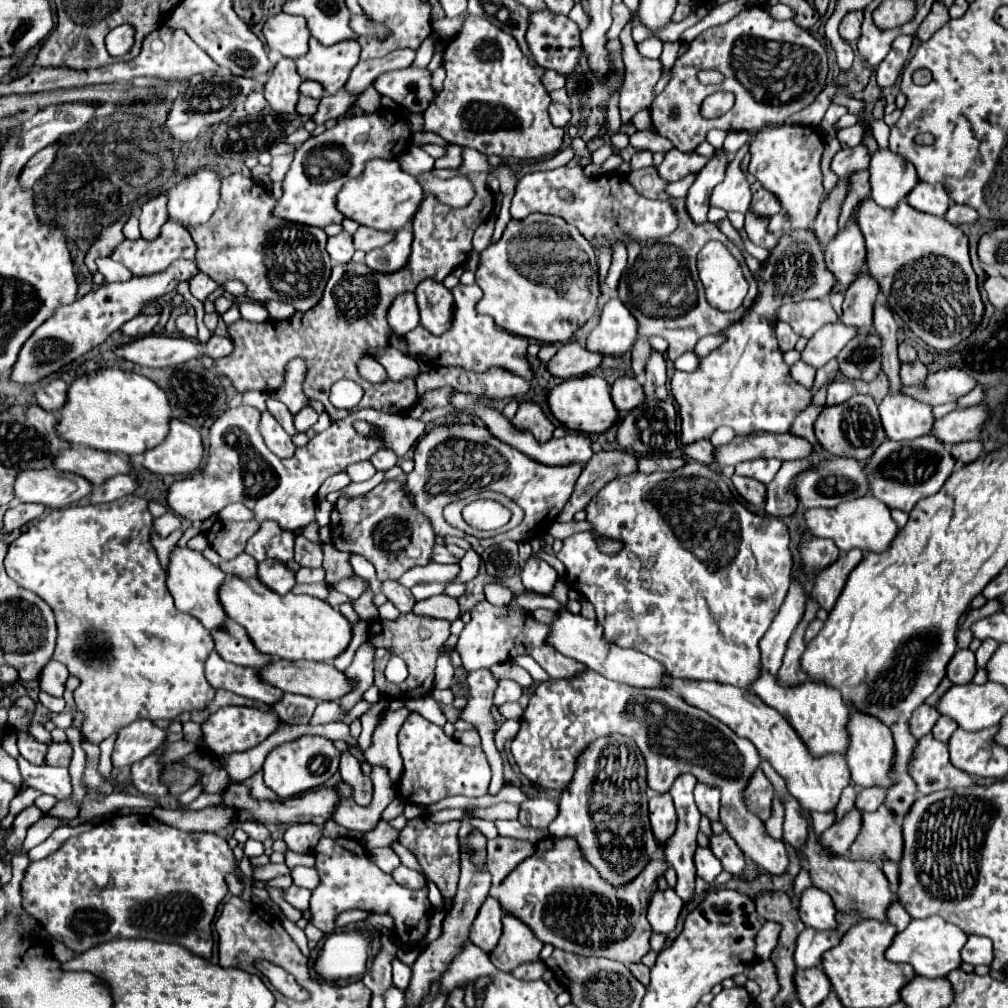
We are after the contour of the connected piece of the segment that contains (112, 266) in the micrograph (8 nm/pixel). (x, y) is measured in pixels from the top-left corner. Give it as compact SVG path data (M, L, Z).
M110 257L99 258L97 261L98 271L104 276L105 282L127 281L132 277L131 272L123 265L115 262Z

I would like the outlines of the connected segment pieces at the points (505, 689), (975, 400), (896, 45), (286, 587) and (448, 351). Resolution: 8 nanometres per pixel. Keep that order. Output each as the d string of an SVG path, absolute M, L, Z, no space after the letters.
M499 680L493 702L495 702L495 706L501 706L505 702L517 702L521 698L521 694L523 694L523 688L515 680Z
M978 384L969 394L959 398L958 409L980 404L984 399L984 390Z
M897 36L895 38L889 56L877 68L877 84L879 84L879 88L885 90L885 88L895 84L897 76L901 74L905 62L907 62L911 44L913 44L913 40L909 40L909 36Z
M273 558L259 562L257 578L277 594L287 594L295 586L295 572L289 570L285 562Z
M477 284L473 286L455 286L451 290L453 294L453 324L447 332L443 332L441 336L433 336L427 330L415 328L411 332L407 332L403 338L407 342L407 354L411 358L417 356L427 356L427 362L433 366L459 366L465 370L473 370L473 372L487 372L489 368L503 368L515 376L521 376L525 380L533 378L533 368L527 360L527 338L523 336L515 336L511 332L505 332L501 328L495 326L495 322L489 316L483 316L475 310L475 304L481 298L481 288Z

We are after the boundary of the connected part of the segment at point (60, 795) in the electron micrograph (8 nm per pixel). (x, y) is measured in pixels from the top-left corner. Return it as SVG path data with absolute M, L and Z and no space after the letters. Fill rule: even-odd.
M17 758L23 782L27 786L33 786L45 794L55 796L57 800L69 800L73 794L71 776L67 768L53 768L53 766L33 766L25 758Z

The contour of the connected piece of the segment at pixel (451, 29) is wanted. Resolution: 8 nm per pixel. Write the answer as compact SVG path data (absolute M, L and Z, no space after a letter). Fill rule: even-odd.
M463 12L463 14L459 14L457 18L437 20L437 22L433 22L433 30L437 30L437 32L441 34L441 38L455 36L455 34L461 30L461 26L463 26L463 22L465 22L467 18L469 18L469 12Z

